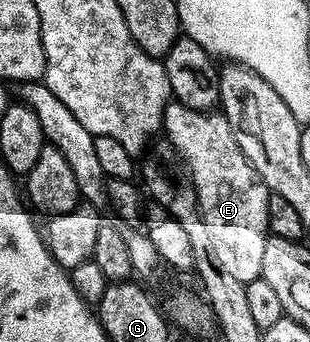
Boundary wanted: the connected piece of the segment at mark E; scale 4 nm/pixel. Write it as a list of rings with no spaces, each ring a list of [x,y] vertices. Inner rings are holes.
[[[176,100],[170,101],[165,107],[163,134],[177,149],[177,155],[189,172],[203,224],[207,224],[207,232],[211,232],[211,240],[215,240],[223,264],[231,268],[240,282],[261,277],[263,244],[267,244],[271,236],[267,220],[270,192],[243,156],[239,144],[235,144],[231,124],[227,124],[224,113],[196,110]]]

